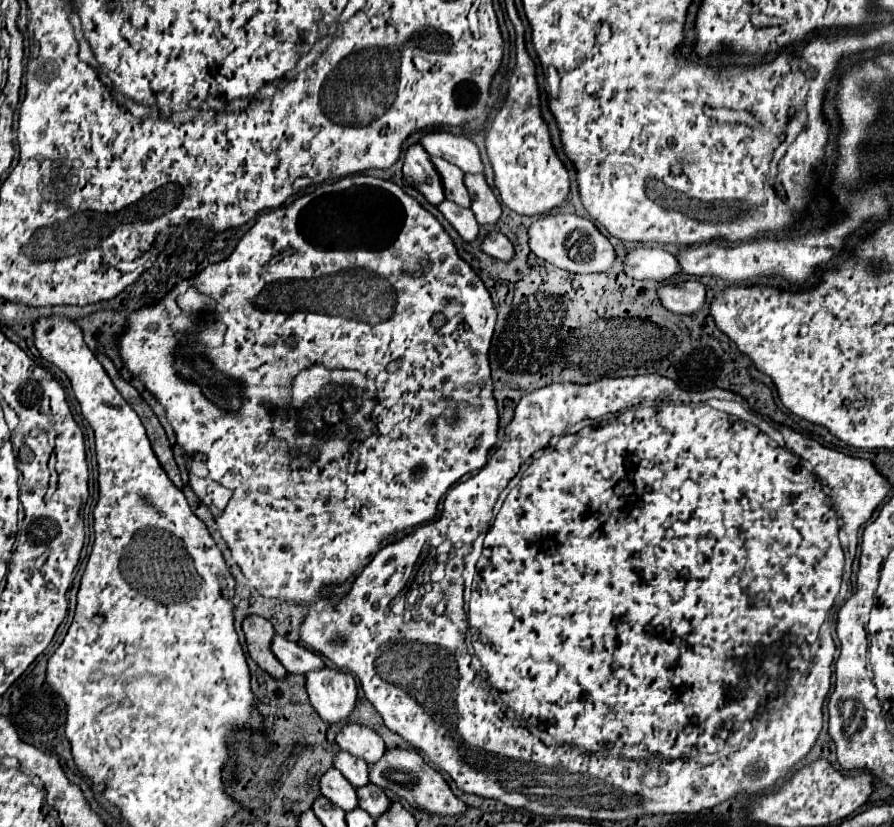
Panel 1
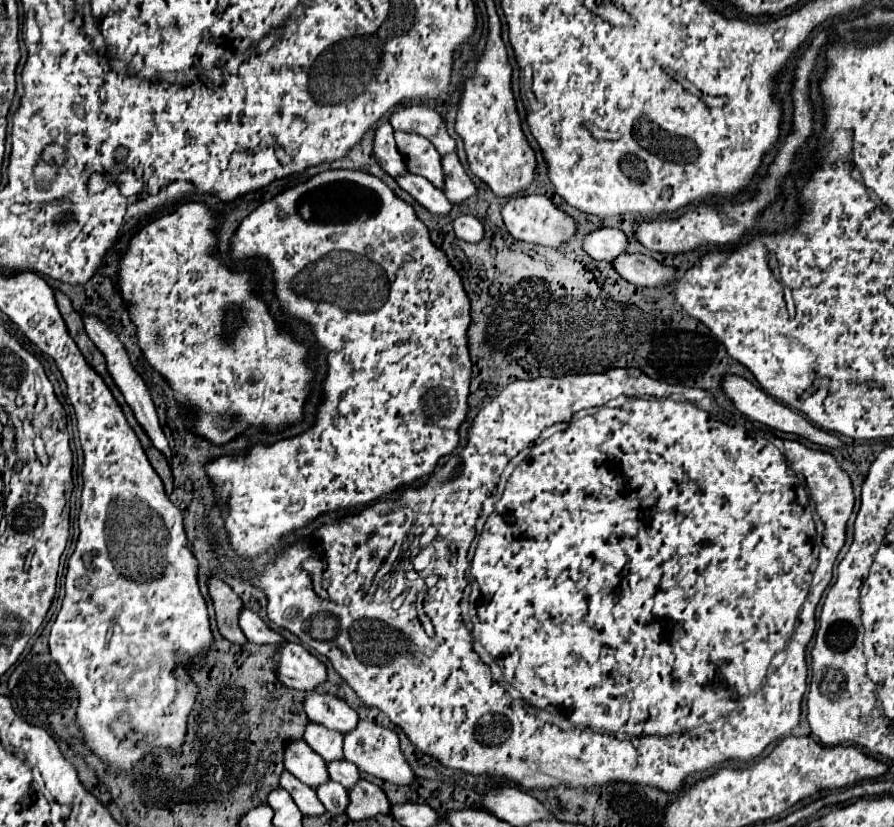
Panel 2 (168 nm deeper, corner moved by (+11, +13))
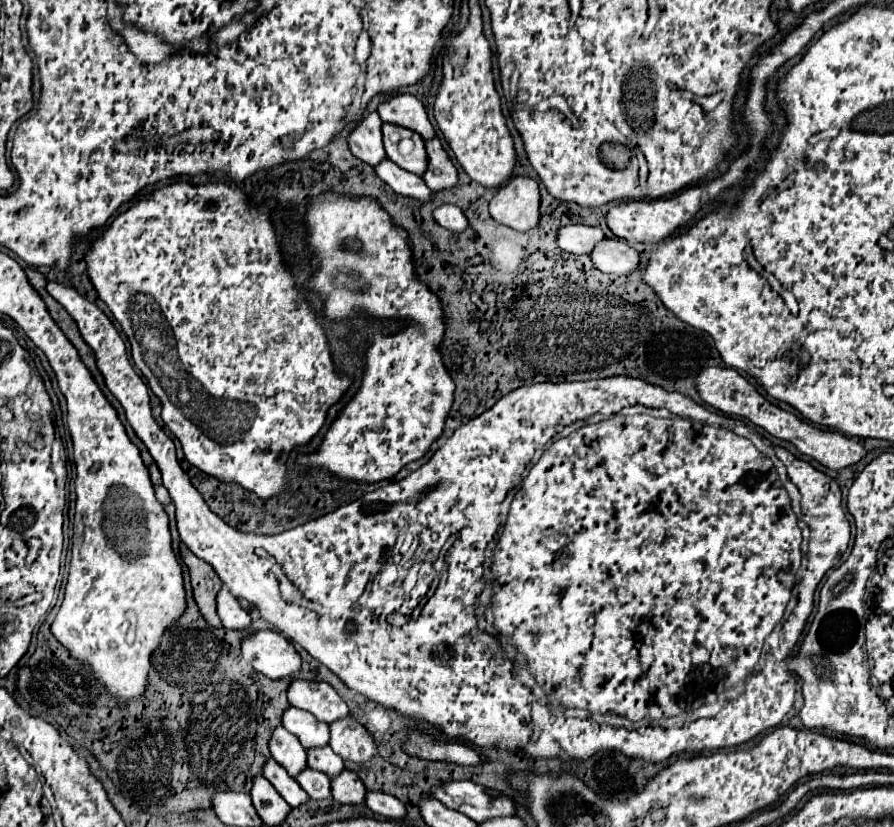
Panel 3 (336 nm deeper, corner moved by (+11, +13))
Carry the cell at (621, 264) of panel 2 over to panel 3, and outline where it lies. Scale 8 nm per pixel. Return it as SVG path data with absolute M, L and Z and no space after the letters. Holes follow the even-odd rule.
M605 239L591 251L591 259L595 267L603 273L611 275L625 275L633 273L639 267L639 253L621 241Z

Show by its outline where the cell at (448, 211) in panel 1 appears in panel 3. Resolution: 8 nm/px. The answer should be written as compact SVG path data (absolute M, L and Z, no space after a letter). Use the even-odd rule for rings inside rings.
M389 159L379 163L375 167L375 171L395 193L413 197L417 201L429 201L429 197L433 195L427 189L425 181L421 181L421 177L417 177L415 173L405 173L405 169L401 169L399 165L393 165L393 161L389 161Z

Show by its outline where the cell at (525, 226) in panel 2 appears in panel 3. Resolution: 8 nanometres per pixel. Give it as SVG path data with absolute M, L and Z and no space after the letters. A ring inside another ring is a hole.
M513 177L489 203L491 217L515 231L531 231L539 225L539 187L529 177Z

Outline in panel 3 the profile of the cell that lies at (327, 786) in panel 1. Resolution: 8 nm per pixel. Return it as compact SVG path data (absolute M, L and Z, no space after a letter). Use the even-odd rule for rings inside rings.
M277 727L273 731L269 749L271 749L273 759L279 765L283 765L291 777L297 777L297 773L301 773L301 769L307 769L307 761L305 761L307 751L297 741L297 737L293 737L293 733L289 733L287 729Z

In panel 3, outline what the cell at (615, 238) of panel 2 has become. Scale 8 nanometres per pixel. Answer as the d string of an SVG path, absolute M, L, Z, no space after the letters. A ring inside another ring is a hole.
M567 225L559 231L557 245L563 251L575 253L575 255L589 255L589 249L597 245L599 241L605 241L605 233L599 227L589 225Z

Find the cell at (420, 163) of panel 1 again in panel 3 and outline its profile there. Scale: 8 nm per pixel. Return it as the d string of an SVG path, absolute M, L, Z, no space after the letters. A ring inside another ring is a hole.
M369 113L349 135L349 147L355 157L361 161L377 167L385 157L385 147L383 147L383 137L381 137L381 117L379 113Z

